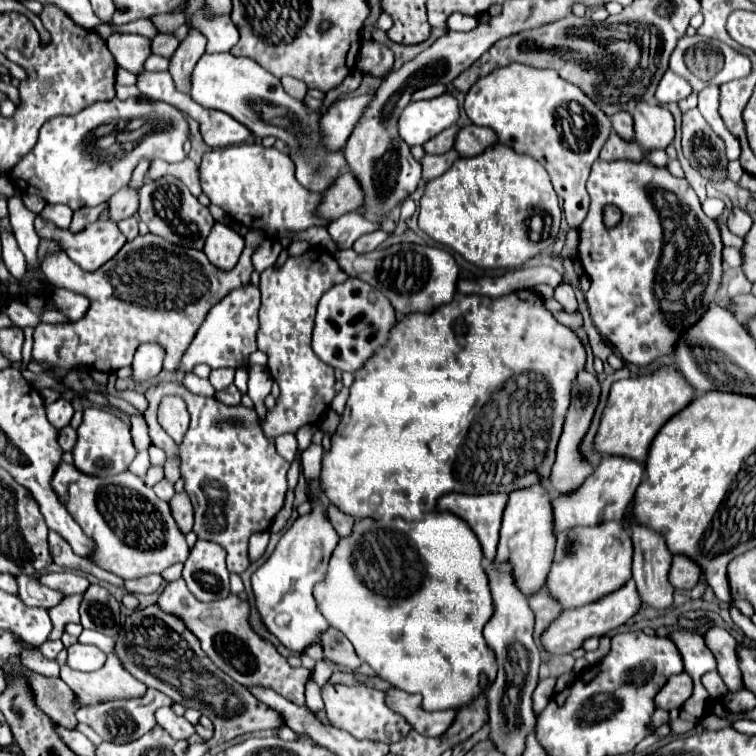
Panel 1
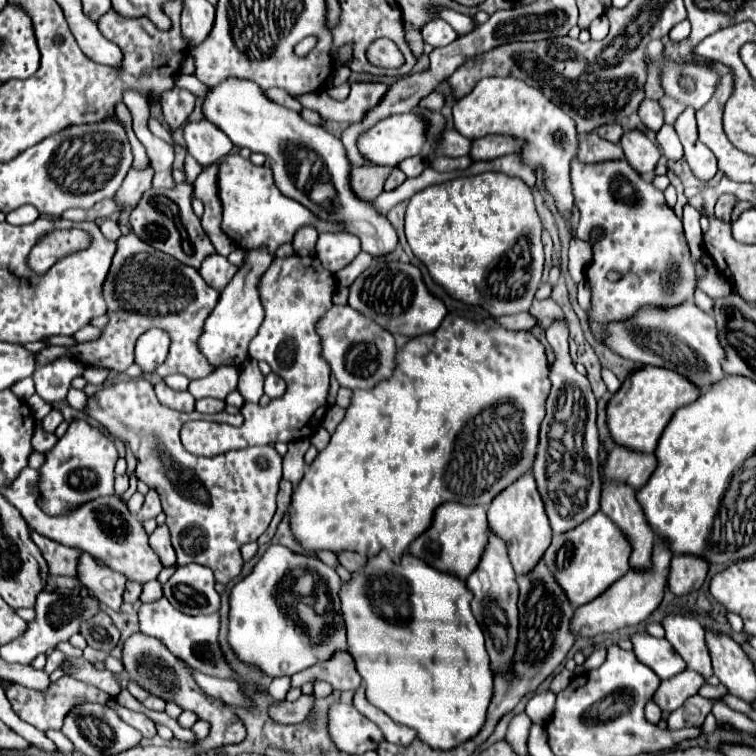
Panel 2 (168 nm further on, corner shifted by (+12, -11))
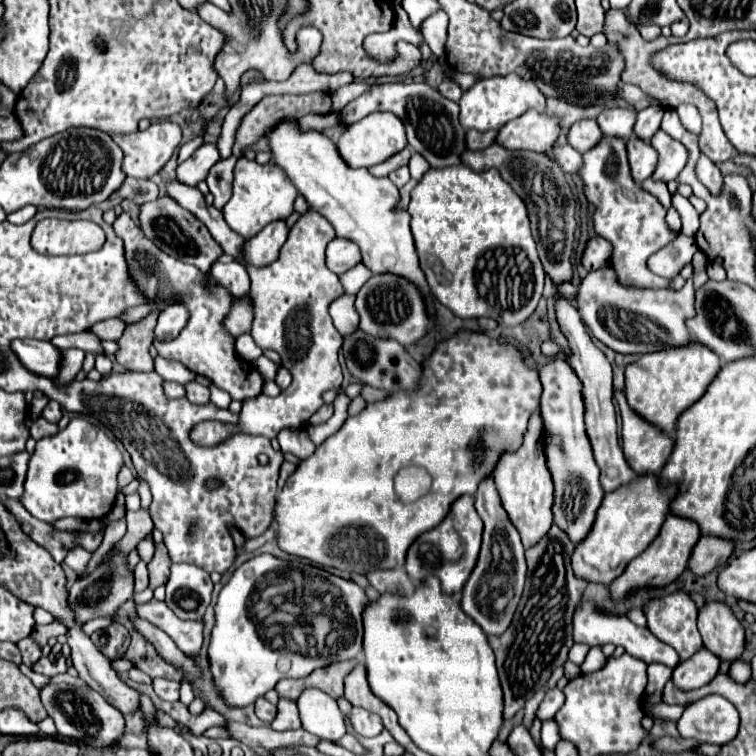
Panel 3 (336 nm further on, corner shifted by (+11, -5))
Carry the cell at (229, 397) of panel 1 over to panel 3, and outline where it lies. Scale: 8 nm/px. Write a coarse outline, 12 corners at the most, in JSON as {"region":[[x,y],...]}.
{"region":[[197,381],[185,383],[185,397],[203,405],[209,389]]}

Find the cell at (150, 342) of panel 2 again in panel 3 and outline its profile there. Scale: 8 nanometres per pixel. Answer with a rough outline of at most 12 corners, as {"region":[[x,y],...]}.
{"region":[[183,303],[159,315],[155,337],[171,341],[187,325],[189,309]]}

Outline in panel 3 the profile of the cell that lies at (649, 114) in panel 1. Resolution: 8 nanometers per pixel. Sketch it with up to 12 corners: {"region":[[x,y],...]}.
{"region":[[639,137],[627,141],[631,177],[641,185],[657,167],[657,151]]}

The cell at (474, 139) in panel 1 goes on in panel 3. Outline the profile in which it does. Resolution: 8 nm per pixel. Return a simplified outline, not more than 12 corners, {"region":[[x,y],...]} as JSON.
{"region":[[529,109],[497,135],[507,149],[547,151],[561,117]]}

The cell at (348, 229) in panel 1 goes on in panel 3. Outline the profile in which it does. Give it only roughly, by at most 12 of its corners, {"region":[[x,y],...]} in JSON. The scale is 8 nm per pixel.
{"region":[[337,237],[327,245],[327,267],[341,275],[359,265],[353,241]]}

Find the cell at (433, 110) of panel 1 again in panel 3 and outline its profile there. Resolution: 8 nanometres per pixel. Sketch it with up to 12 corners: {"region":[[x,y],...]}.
{"region":[[371,113],[337,141],[353,169],[373,167],[407,145],[393,113]]}

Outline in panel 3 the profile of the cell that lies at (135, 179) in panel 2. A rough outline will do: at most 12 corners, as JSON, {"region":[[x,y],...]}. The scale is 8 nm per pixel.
{"region":[[169,119],[137,133],[109,133],[127,177],[149,179],[181,143]]}

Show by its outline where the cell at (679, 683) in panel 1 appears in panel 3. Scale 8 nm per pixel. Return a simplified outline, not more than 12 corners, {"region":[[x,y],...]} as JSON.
{"region":[[699,649],[673,671],[679,689],[707,685],[719,671],[721,659]]}

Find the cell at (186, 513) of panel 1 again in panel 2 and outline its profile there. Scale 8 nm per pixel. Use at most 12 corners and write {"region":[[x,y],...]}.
{"region":[[158,525],[150,535],[150,547],[164,567],[176,563],[168,525]]}

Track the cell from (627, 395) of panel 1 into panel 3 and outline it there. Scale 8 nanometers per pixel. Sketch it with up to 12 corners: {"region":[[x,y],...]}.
{"region":[[693,339],[625,369],[629,405],[673,433],[721,359]]}

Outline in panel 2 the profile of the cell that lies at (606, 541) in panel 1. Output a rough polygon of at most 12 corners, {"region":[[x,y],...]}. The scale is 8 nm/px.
{"region":[[598,511],[554,535],[544,565],[574,607],[628,573],[630,545]]}

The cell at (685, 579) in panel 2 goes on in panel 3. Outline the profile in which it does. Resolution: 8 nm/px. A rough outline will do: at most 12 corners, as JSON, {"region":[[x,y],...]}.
{"region":[[701,537],[689,569],[705,575],[731,557],[735,541]]}

